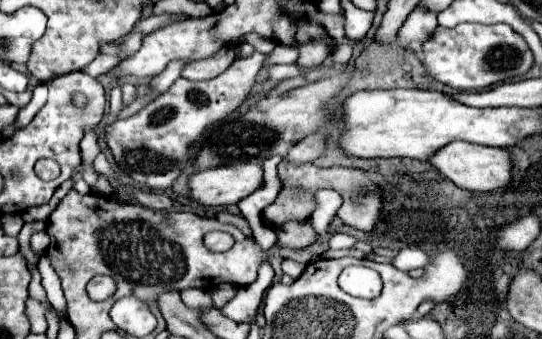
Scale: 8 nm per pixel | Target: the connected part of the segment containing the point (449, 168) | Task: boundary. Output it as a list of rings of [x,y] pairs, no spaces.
[[[450,142],[448,146],[434,152],[428,162],[436,166],[436,170],[452,180],[458,188],[470,190],[470,192],[490,192],[500,186],[506,186],[512,180],[512,168],[510,168],[510,154],[504,148],[490,148],[470,142]]]

